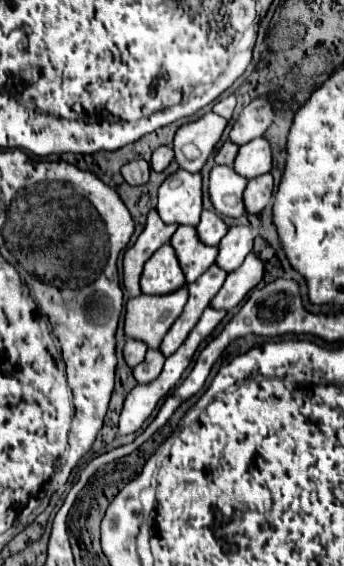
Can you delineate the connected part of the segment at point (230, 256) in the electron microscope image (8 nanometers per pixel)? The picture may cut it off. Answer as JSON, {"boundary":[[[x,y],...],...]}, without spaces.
{"boundary":[[[232,226],[218,244],[216,266],[220,266],[228,274],[234,272],[252,252],[252,244],[254,244],[254,234],[250,226]]]}

